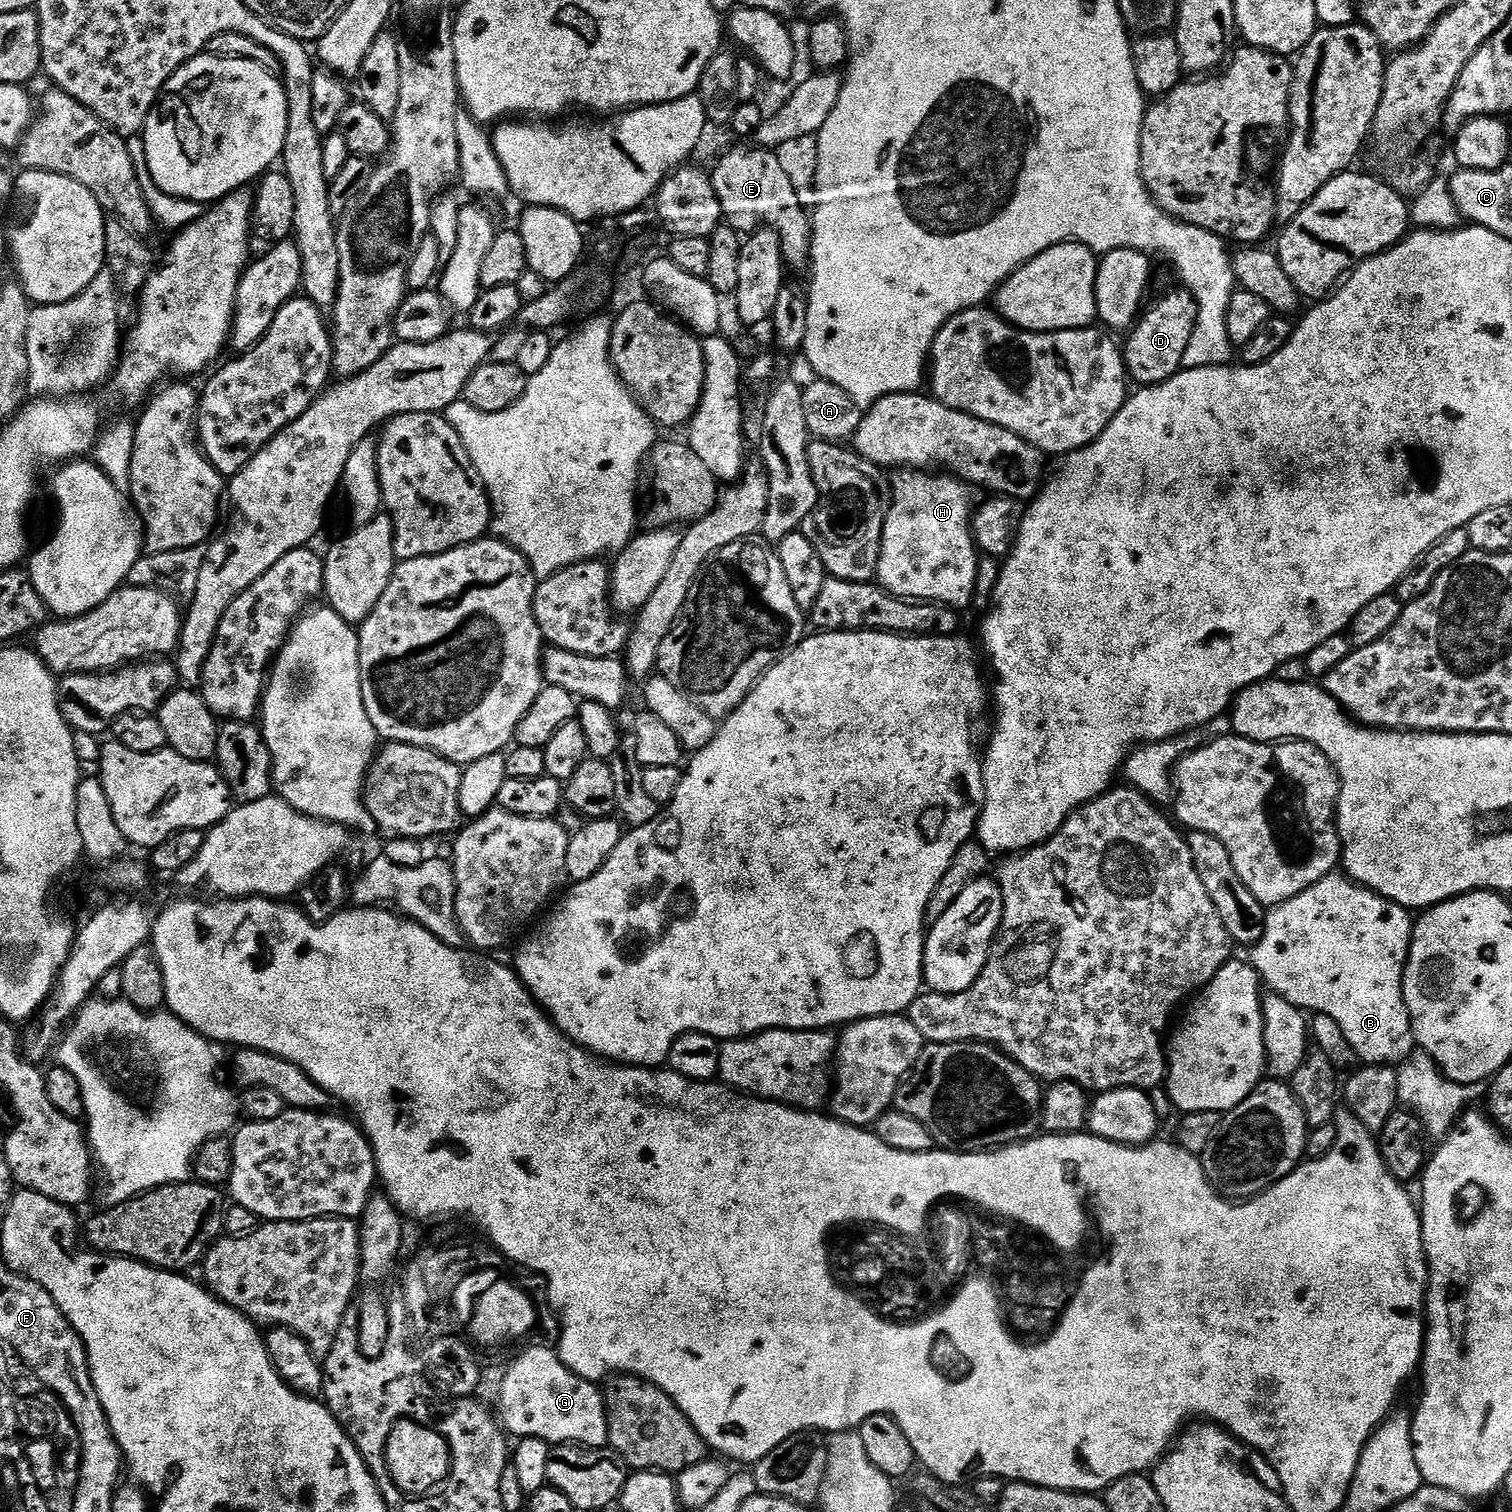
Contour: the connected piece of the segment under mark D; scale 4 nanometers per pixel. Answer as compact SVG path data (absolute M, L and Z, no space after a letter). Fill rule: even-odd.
M1183 291L1172 292L1169 296L1162 297L1149 310L1148 317L1146 312L1143 319L1131 329L1132 337L1126 342L1123 341L1124 366L1128 370L1129 377L1137 385L1160 384L1181 371L1186 346L1190 346L1190 334L1194 334L1194 326L1200 313L1200 307L1197 306L1191 291Z

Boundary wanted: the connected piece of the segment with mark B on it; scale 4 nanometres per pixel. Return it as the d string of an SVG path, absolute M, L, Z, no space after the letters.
M1333 874L1326 876L1314 882L1312 886L1306 890L1302 890L1300 894L1294 898L1290 898L1284 904L1275 905L1264 917L1264 933L1257 944L1251 945L1250 963L1256 972L1260 975L1261 981L1265 985L1268 984L1273 993L1282 998L1286 998L1286 1002L1290 1002L1295 1008L1307 1010L1309 1013L1315 1014L1321 1012L1330 1018L1334 1018L1334 1022L1338 1022L1338 1026L1342 1026L1342 1034L1346 1034L1346 1042L1350 1042L1350 1046L1356 1051L1357 1057L1364 1064L1391 1064L1395 1065L1402 1061L1408 1053L1414 1048L1413 1041L1409 1039L1412 1031L1412 1019L1408 1013L1408 1007L1404 1001L1404 967L1408 961L1408 951L1412 945L1412 929L1414 927L1414 916L1409 909L1396 904L1392 900L1388 900L1385 896L1379 896L1377 892L1373 892L1371 888L1366 888L1362 884L1357 884L1355 880L1344 874Z

